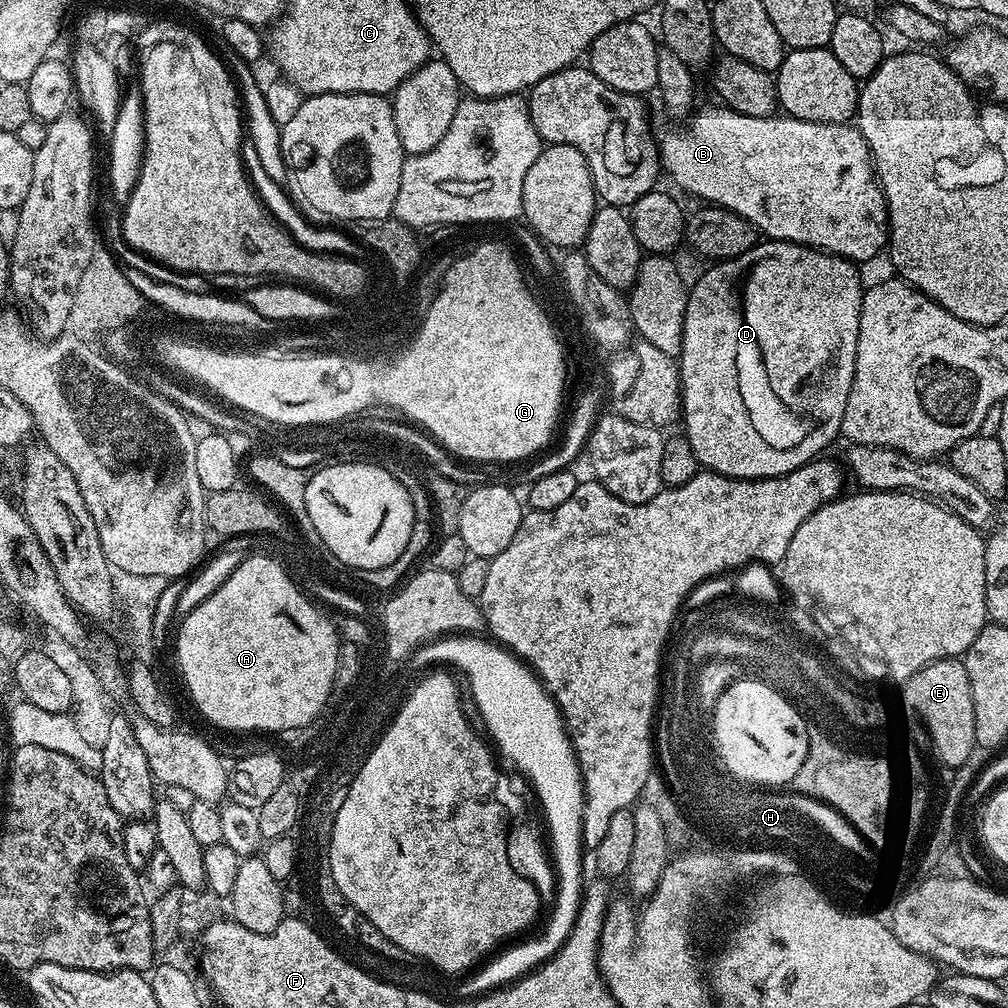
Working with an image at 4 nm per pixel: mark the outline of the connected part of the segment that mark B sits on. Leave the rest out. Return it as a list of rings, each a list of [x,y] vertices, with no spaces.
[[[719,107],[697,111],[691,117],[692,124],[659,137],[663,171],[682,191],[701,196],[709,205],[737,212],[769,240],[805,244],[808,248],[845,256],[853,262],[872,260],[885,251],[888,204],[876,179],[872,152],[859,128],[851,123],[815,124],[795,120],[787,114],[747,117],[730,107]]]

